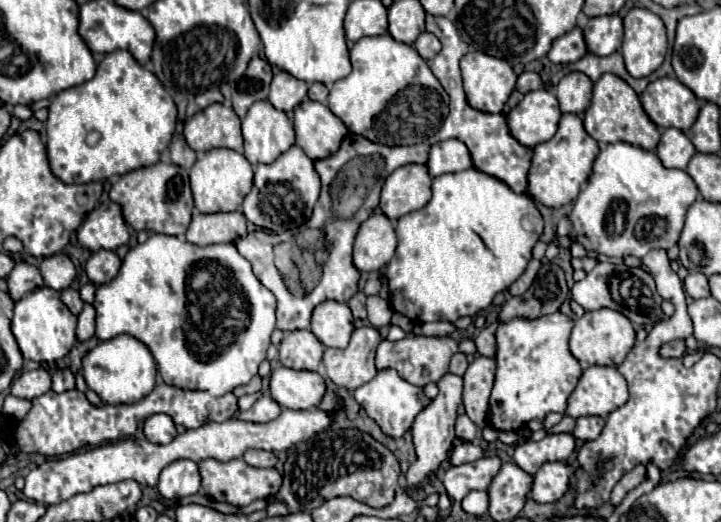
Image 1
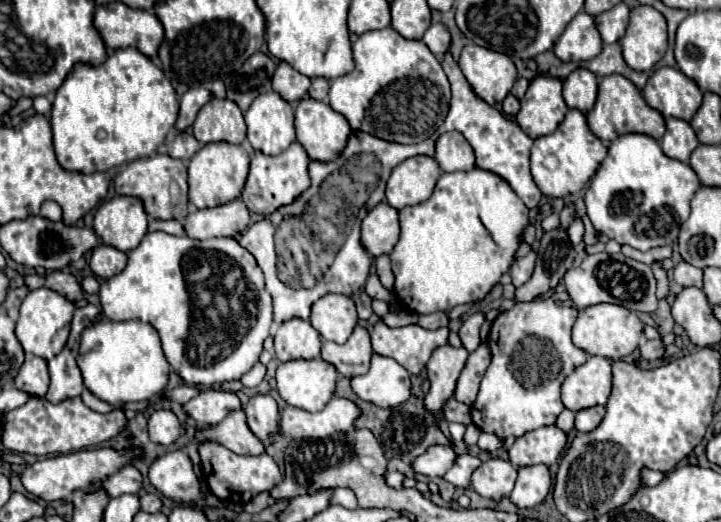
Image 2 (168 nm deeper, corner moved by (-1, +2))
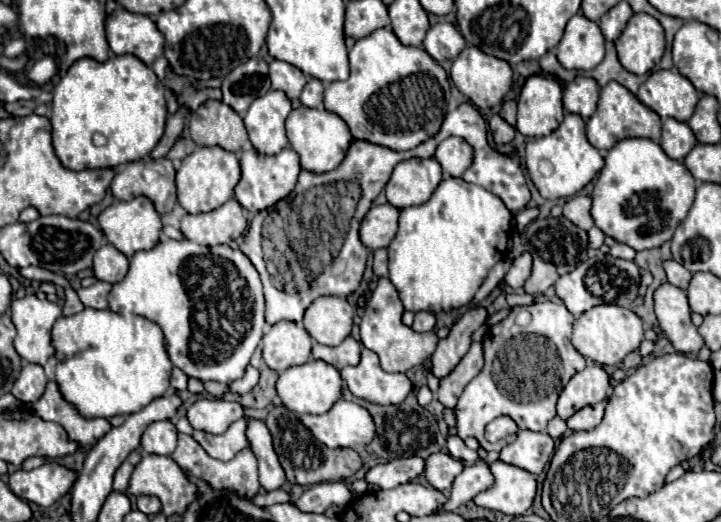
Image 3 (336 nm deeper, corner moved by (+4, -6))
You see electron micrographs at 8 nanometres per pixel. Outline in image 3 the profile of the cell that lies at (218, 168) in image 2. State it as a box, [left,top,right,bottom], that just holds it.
[176,146,240,212]

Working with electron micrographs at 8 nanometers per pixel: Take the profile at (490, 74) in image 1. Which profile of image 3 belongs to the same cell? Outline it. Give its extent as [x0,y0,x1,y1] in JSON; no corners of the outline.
[450,46,512,110]

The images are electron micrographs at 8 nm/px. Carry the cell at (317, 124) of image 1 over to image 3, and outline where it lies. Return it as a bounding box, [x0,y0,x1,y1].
[286,108,352,172]

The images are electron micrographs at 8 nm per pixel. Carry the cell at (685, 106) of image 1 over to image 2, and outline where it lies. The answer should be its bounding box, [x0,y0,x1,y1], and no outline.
[643,66,701,122]

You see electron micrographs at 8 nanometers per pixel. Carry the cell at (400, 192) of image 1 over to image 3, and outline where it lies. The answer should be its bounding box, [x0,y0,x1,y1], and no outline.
[386,158,442,210]

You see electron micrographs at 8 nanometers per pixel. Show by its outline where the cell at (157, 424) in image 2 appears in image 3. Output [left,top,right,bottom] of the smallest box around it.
[142,420,176,456]

